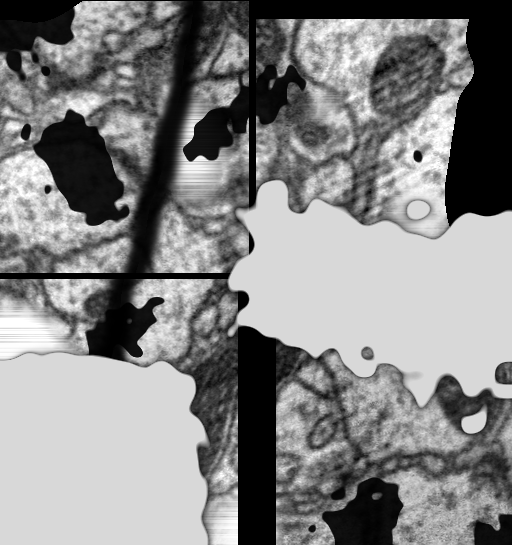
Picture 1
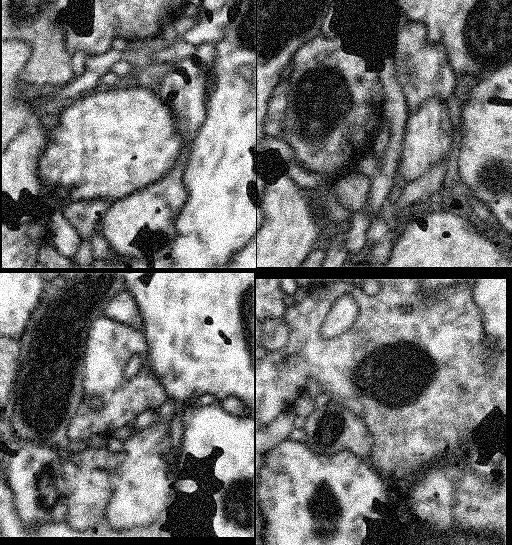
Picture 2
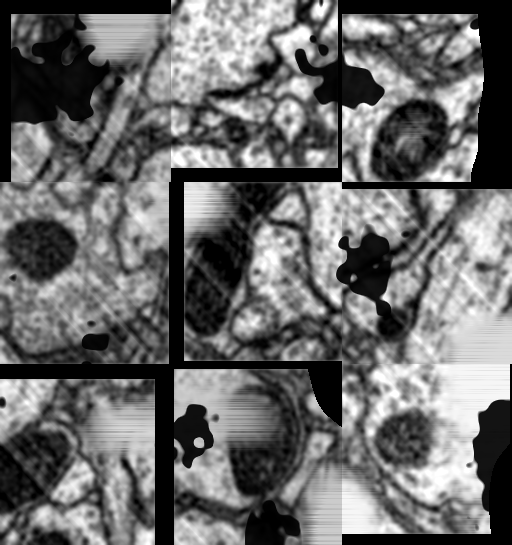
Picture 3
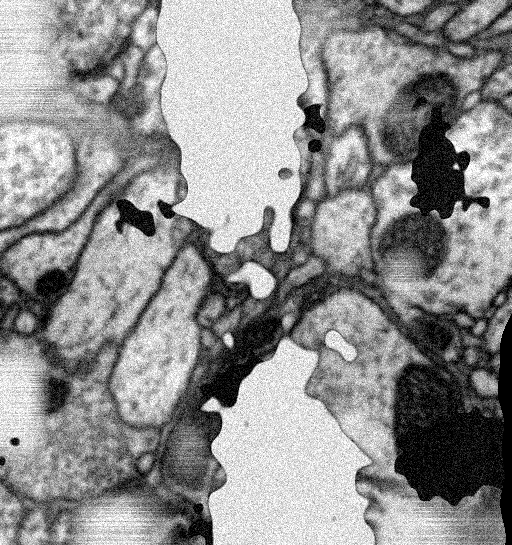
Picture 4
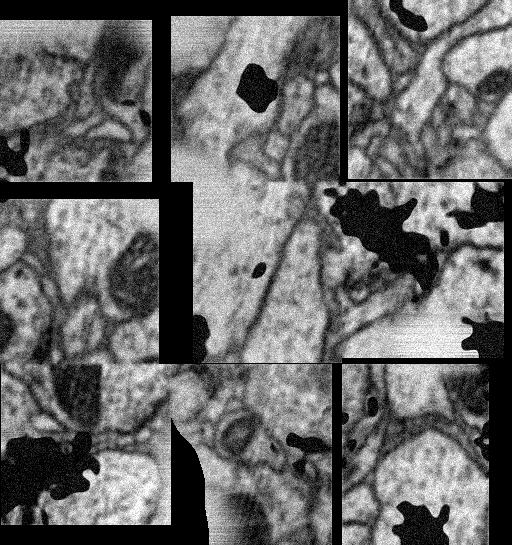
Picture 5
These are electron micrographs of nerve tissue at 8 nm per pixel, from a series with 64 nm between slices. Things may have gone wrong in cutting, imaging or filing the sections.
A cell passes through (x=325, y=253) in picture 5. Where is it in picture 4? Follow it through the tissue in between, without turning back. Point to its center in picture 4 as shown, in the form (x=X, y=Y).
(x=213, y=307)

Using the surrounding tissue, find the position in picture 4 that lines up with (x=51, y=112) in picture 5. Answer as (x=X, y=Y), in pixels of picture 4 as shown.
(x=118, y=482)

